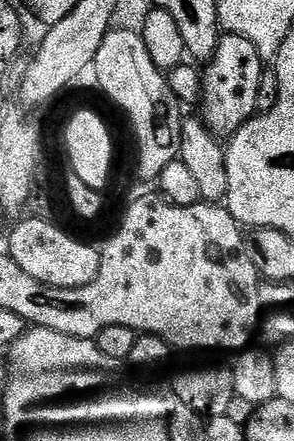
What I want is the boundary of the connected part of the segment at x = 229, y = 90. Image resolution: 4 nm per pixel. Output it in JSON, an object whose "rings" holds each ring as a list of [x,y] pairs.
{"rings":[[[227,32],[219,36],[218,46],[201,70],[202,99],[200,102],[202,121],[219,138],[229,138],[244,122],[258,113],[256,95],[260,95],[263,68],[264,59],[258,54],[256,47],[248,43],[248,39]]]}

